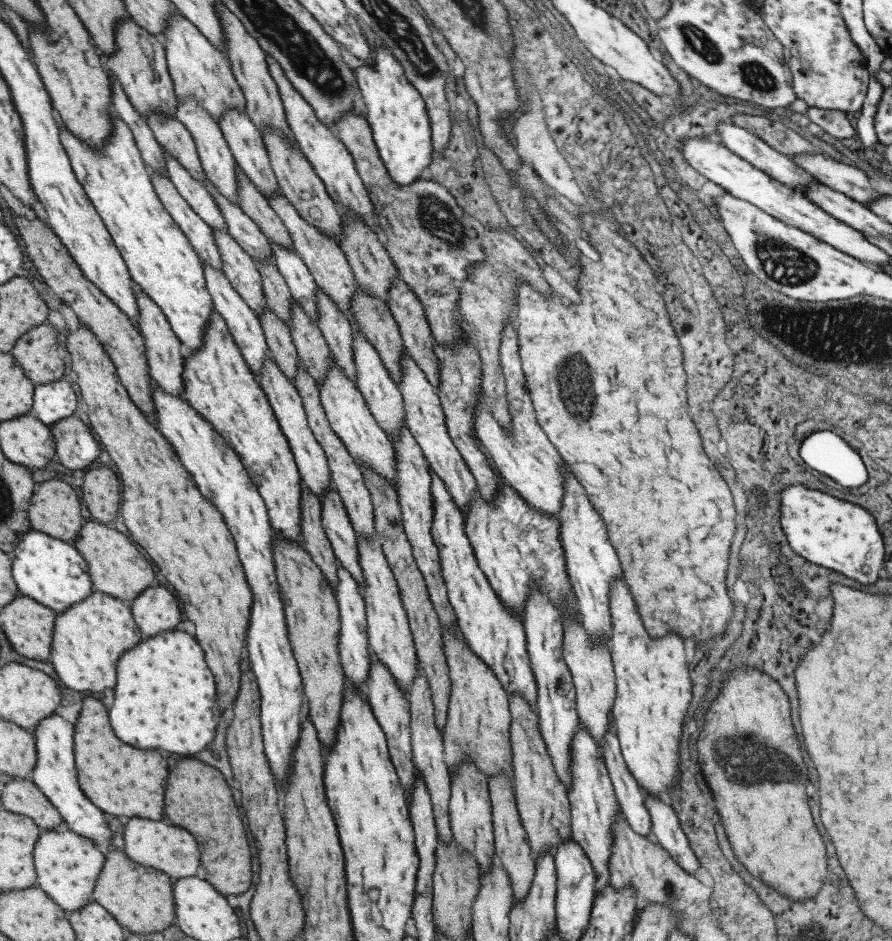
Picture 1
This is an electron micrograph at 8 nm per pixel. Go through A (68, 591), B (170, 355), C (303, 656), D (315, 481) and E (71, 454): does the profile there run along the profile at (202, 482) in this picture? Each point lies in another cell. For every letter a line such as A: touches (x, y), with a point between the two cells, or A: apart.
A: apart
B: touches (165, 391)
C: touches (285, 625)
D: apart
E: apart

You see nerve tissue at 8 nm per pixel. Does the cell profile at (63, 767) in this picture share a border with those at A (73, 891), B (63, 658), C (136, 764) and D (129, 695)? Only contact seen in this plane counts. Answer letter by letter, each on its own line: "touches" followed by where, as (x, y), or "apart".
A: touches (84, 837)
B: apart
C: touches (76, 775)
D: apart

